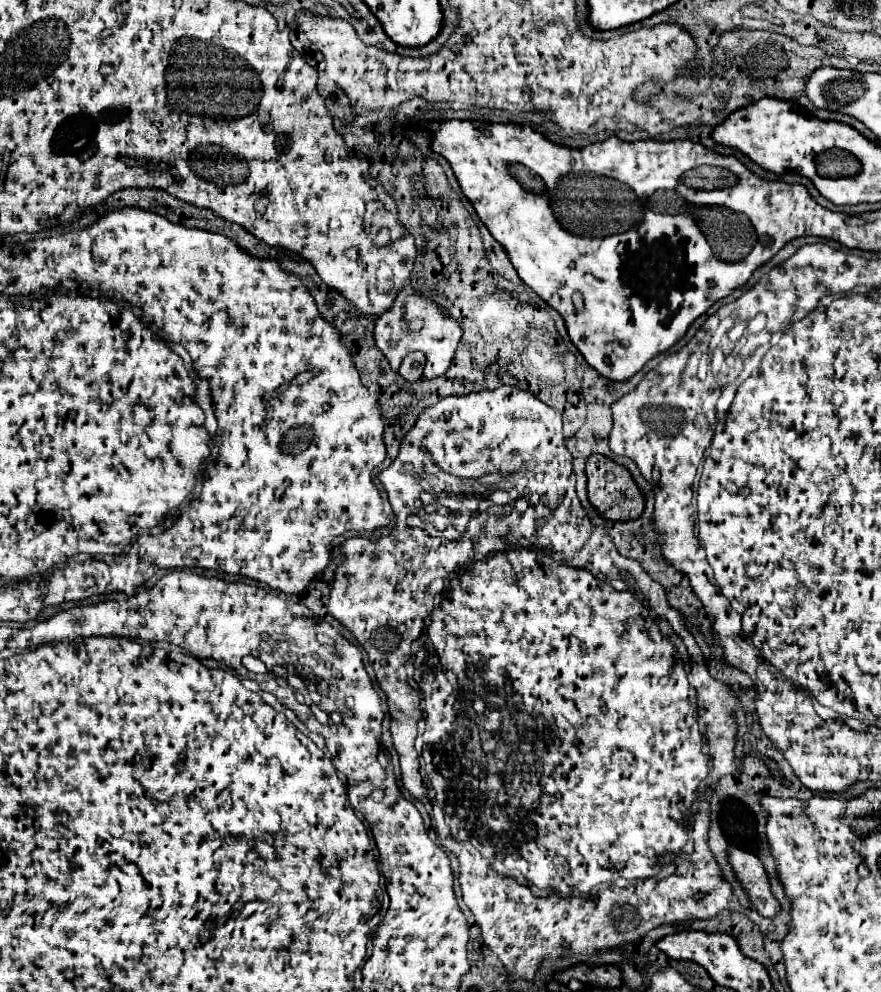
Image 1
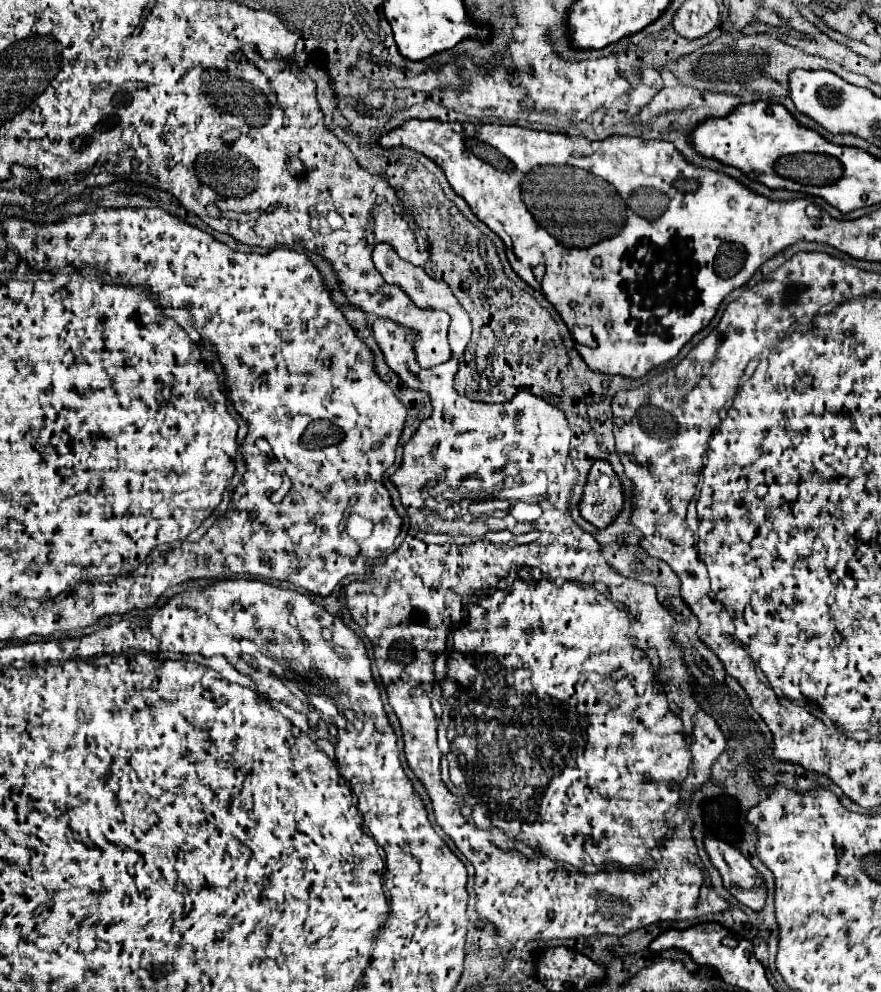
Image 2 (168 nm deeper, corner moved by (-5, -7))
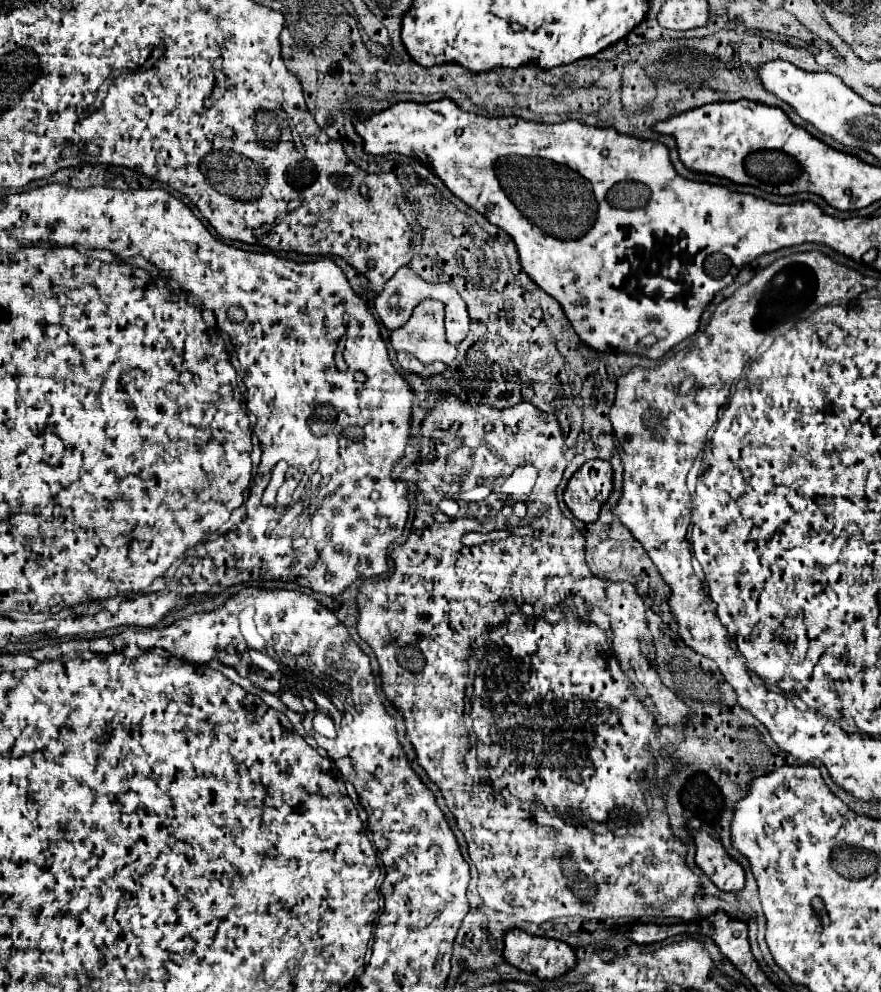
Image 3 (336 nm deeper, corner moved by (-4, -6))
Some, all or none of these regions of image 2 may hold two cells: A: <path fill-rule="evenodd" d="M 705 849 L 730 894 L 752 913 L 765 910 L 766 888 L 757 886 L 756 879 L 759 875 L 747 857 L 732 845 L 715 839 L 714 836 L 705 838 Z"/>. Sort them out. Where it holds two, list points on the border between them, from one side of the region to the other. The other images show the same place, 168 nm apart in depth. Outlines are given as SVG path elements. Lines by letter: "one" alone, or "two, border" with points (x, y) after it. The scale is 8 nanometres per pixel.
A: one

